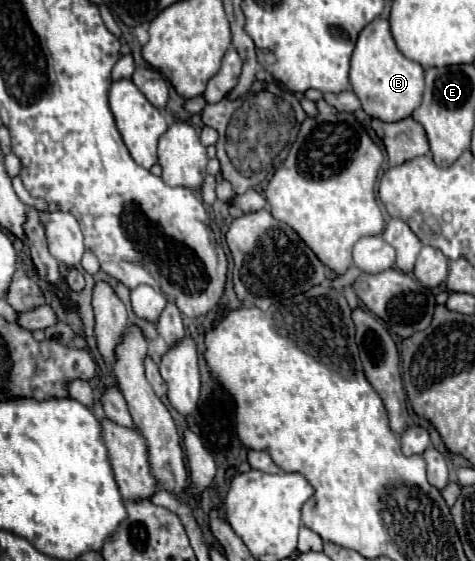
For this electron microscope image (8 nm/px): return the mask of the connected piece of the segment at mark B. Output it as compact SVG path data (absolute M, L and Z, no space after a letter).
M375 18L361 30L351 56L349 80L353 92L361 100L363 110L379 120L403 120L403 116L411 116L413 110L421 104L425 90L423 66L405 58L397 50L397 44L389 32L389 20L383 18Z

